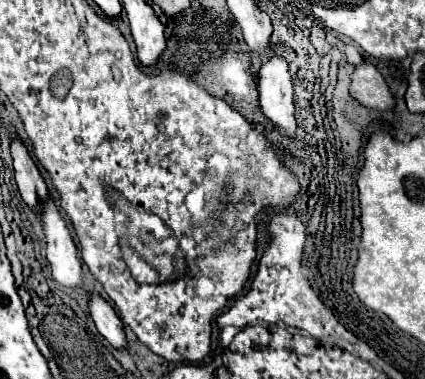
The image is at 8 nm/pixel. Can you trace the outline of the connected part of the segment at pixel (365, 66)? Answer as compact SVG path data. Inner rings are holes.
M362 60L354 72L352 72L352 82L350 82L350 94L356 98L360 104L386 110L394 106L392 94L382 78L382 74L376 70L374 64L368 60Z

